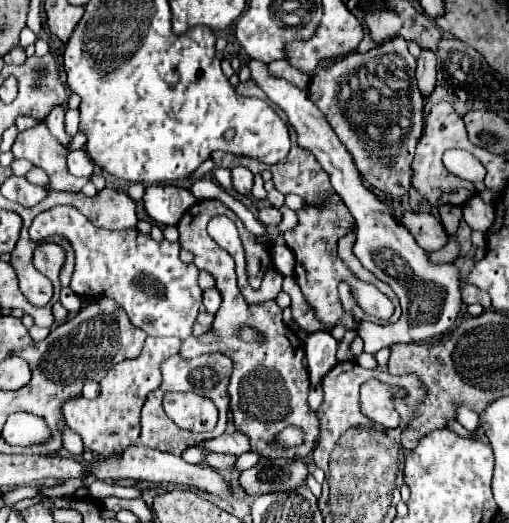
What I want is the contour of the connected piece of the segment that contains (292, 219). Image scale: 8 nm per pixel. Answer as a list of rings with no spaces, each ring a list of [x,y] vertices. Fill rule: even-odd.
[[[282,206],[280,212],[284,214],[284,218],[282,218],[282,222],[280,222],[278,228],[280,228],[280,230],[292,230],[292,228],[296,226],[296,222],[298,222],[298,220],[296,220],[296,212],[290,210],[290,208],[286,208],[286,206]]]

